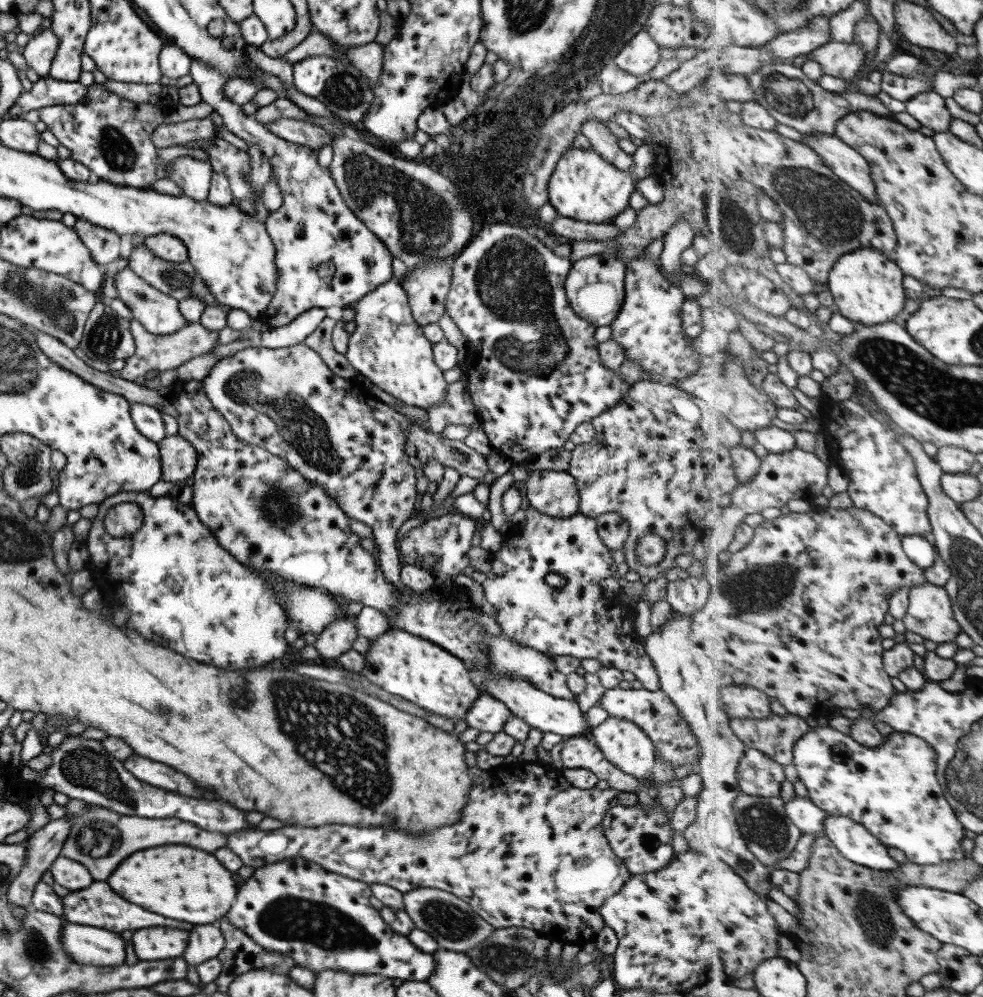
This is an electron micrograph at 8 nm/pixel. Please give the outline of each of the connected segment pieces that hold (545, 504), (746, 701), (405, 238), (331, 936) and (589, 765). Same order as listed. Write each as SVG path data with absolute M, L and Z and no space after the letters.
M533 470L526 481L530 507L552 518L570 518L579 512L579 492L568 471Z
M748 684L728 686L723 690L726 711L733 718L767 720L772 711L772 698Z
M342 135L340 137L336 137L336 139L332 141L331 147L333 148L333 159L331 160L328 172L330 172L332 179L334 179L344 203L346 203L348 208L352 210L353 214L356 214L356 217L361 222L364 222L364 225L369 229L369 231L376 234L376 237L392 253L392 257L400 259L408 267L409 273L416 271L416 268L421 268L434 260L444 260L446 258L456 257L459 252L469 244L468 241L470 241L472 238L471 233L473 230L472 216L470 212L466 210L466 206L460 202L460 194L458 194L455 184L452 184L448 177L444 178L444 175L440 174L440 172L436 172L436 170L428 168L428 162L422 162L419 159L411 160L407 158L401 159L399 157L395 157L391 153L384 151L382 148L378 146L375 147L369 142L367 143L358 140L352 135Z
M286 858L255 868L254 874L239 884L236 900L226 916L230 918L230 924L240 928L260 947L292 957L296 965L316 974L332 968L347 973L400 978L403 981L427 981L436 969L436 958L412 946L407 935L392 930L371 905L372 895L370 885L364 881L336 874L304 858Z
M586 737L565 739L558 761L562 768L590 770L599 780L606 780L610 788L622 792L636 793L640 785L650 785L613 765L604 757L604 753L598 749L593 740Z

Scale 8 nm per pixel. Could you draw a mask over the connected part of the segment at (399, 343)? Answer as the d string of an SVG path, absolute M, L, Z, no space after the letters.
M389 281L378 286L356 301L352 308L356 312L353 320L356 323L356 330L349 336L345 356L358 374L366 376L373 385L395 396L409 407L420 407L426 410L442 401L449 385L444 380L443 370L440 370L434 362L433 344L423 334L423 327L416 323L410 310L406 291L400 282Z

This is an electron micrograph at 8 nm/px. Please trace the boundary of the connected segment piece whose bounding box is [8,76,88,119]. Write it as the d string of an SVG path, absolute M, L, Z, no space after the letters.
M50 76L38 79L30 91L23 91L8 109L8 118L17 119L22 112L47 106L85 102L88 87L76 82L64 82Z

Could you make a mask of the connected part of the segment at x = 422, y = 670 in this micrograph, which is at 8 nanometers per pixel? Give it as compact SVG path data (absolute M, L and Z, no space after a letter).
M396 627L370 640L366 663L360 671L369 682L398 694L420 708L451 720L464 719L481 693L472 685L469 669L460 658L422 637Z

